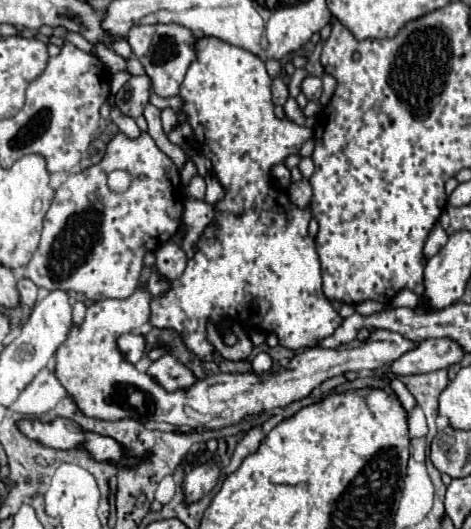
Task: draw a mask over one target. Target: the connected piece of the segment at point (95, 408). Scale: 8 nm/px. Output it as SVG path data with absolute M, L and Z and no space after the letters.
M136 288L136 292L124 300L100 300L86 310L82 326L72 326L66 342L58 348L56 378L74 398L78 408L92 418L102 420L148 420L154 416L156 422L168 422L172 426L186 426L190 430L208 428L218 430L242 422L246 416L284 408L296 400L306 398L316 386L332 376L356 370L386 370L396 358L412 350L416 344L390 330L374 330L368 340L348 342L334 350L320 346L298 352L288 366L274 366L272 372L258 376L248 374L216 374L196 382L190 390L166 392L148 374L142 374L124 360L116 346L116 338L138 330L150 320L150 292Z

